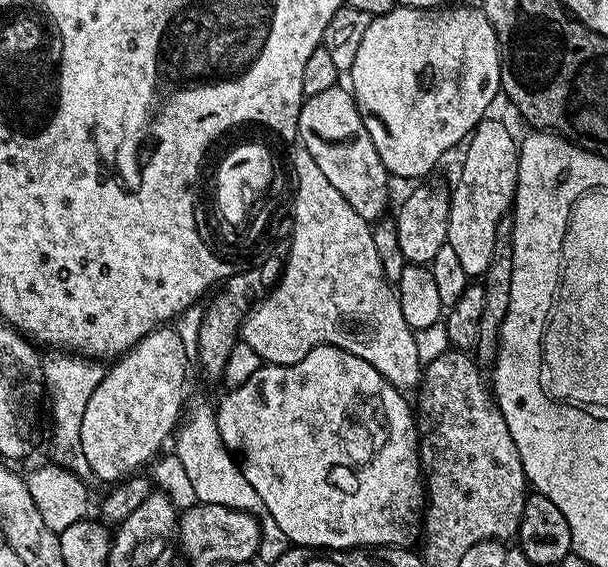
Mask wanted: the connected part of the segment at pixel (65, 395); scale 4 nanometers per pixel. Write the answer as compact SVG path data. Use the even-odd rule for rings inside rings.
M55 353L50 360L44 362L43 374L48 380L55 382L55 392L50 392L49 399L55 404L51 407L51 419L55 422L55 436L51 439L50 457L60 467L80 477L91 475L89 461L85 461L85 453L81 449L81 421L85 417L85 405L89 405L89 397L93 397L93 389L103 379L104 364L94 357L84 357L78 353Z

